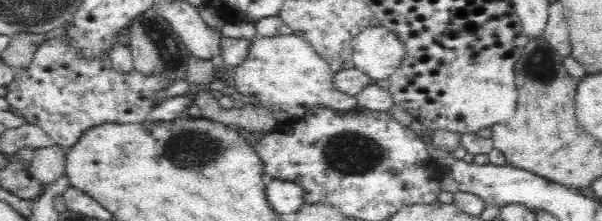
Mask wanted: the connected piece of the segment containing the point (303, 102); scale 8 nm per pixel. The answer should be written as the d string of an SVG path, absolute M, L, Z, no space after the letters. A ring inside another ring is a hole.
M290 34L276 37L255 36L248 45L248 55L240 65L230 70L233 95L256 95L262 106L271 113L277 122L299 121L310 109L341 110L349 113L356 109L357 99L339 93L328 69L316 50L300 36Z

